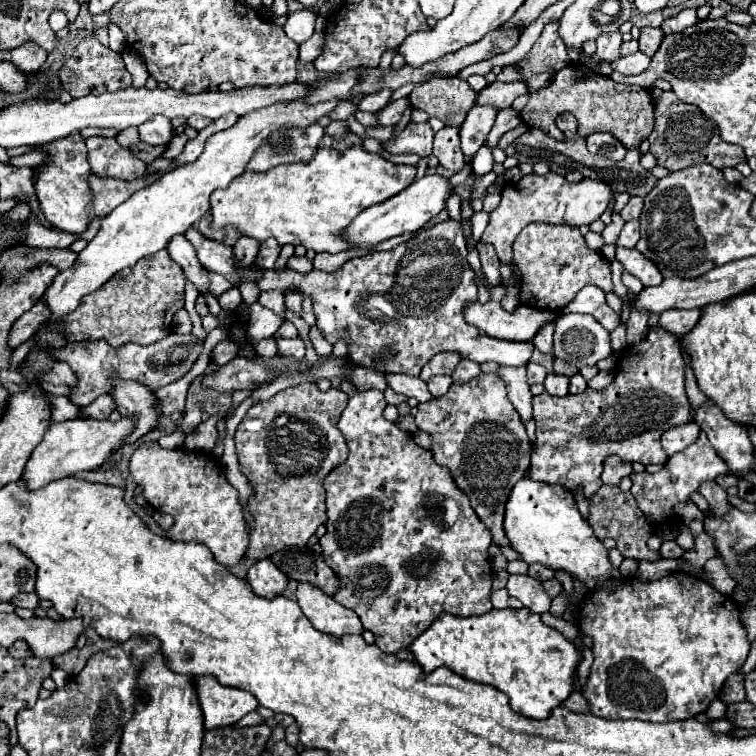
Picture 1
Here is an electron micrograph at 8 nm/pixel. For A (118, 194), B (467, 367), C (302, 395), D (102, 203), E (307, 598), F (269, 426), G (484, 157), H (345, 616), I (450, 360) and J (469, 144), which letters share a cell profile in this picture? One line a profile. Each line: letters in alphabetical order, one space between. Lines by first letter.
A D
B
C F
E H
G
I
J

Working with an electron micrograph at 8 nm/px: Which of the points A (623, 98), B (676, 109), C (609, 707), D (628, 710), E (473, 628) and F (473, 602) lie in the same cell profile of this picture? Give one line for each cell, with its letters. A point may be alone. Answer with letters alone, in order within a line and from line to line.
A
B
C D
E
F

